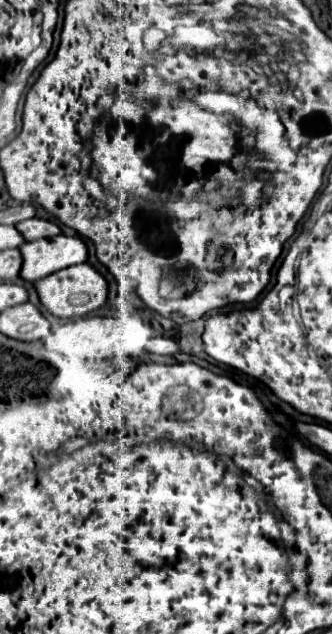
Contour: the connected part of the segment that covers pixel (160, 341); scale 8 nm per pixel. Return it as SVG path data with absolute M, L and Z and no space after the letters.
M156 337L156 339L150 339L146 343L146 351L150 353L156 353L156 355L174 355L178 353L178 345L172 341L172 339L164 339L164 337Z

